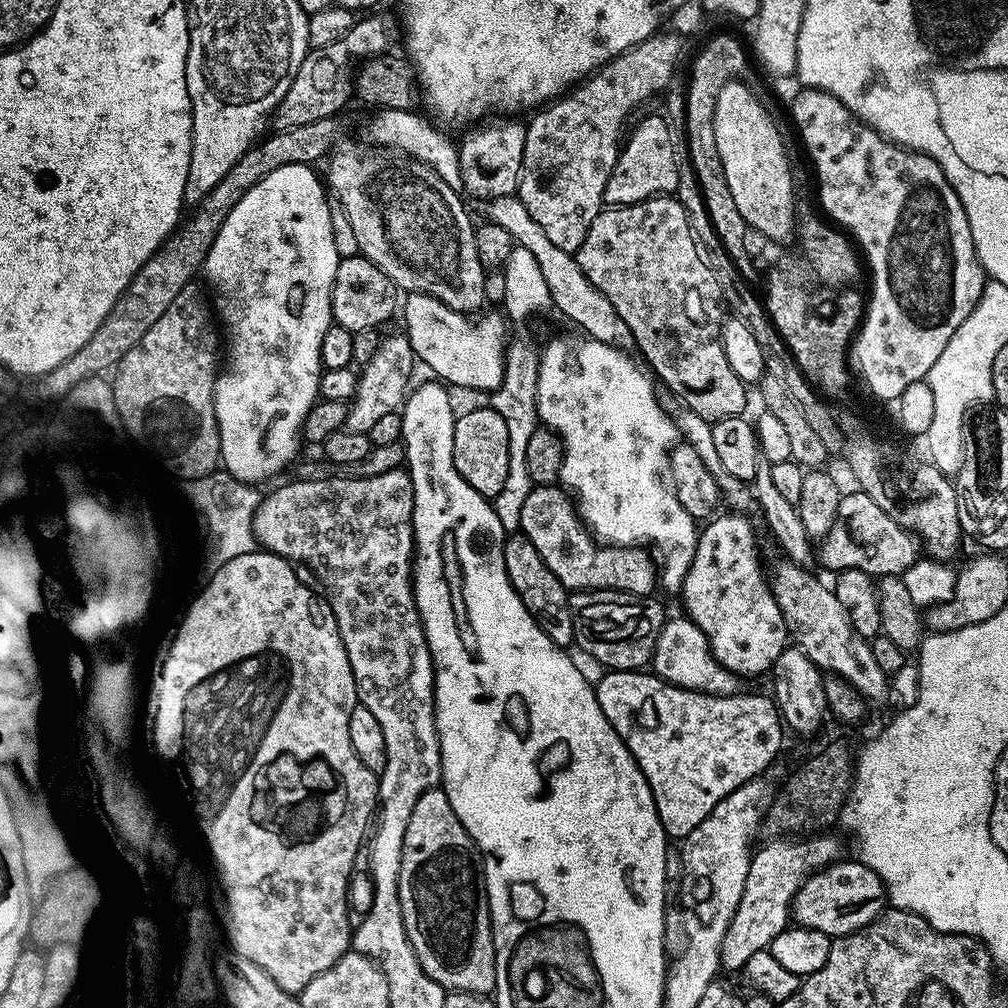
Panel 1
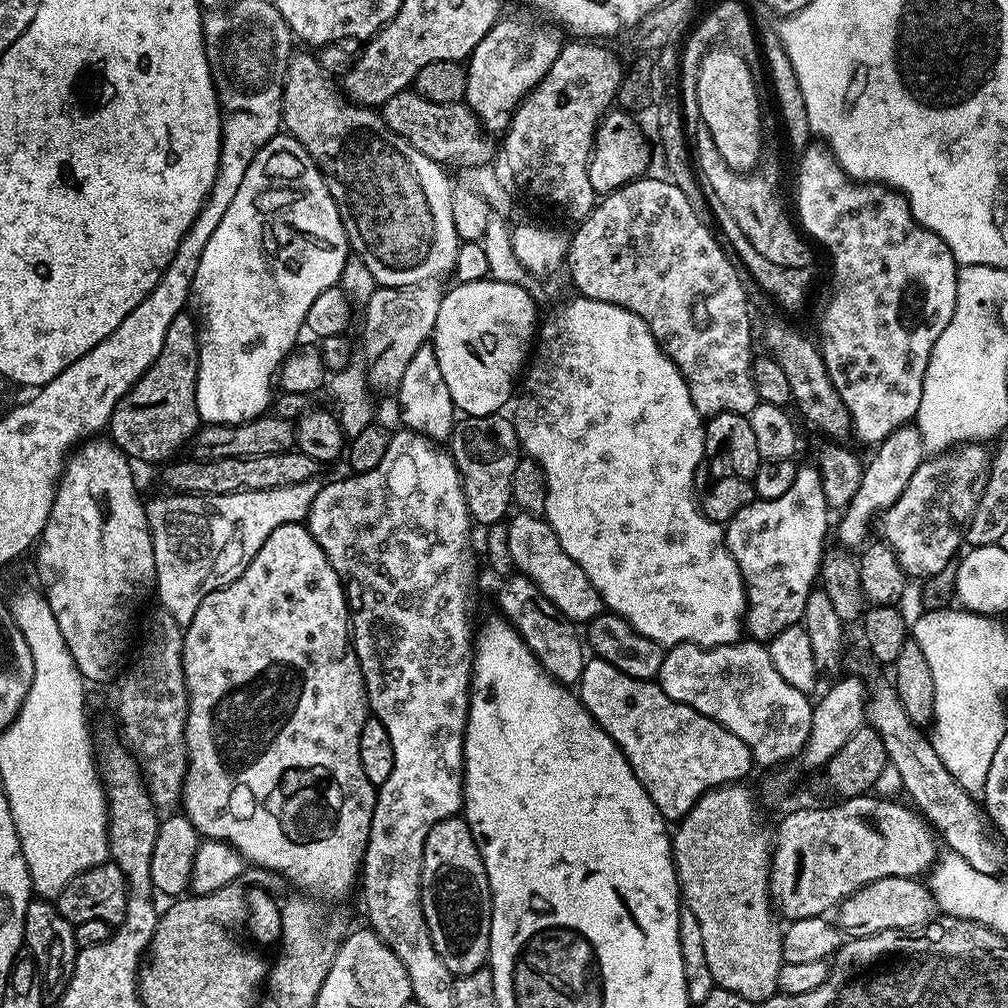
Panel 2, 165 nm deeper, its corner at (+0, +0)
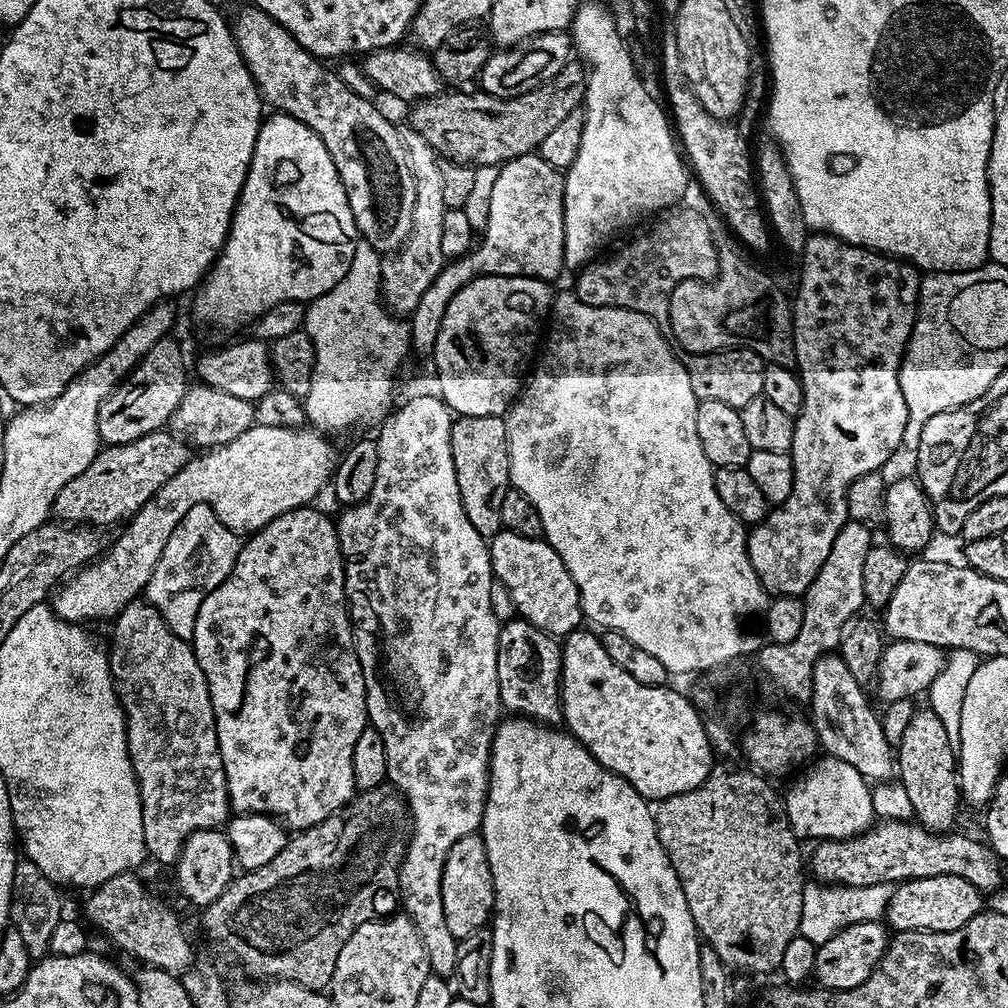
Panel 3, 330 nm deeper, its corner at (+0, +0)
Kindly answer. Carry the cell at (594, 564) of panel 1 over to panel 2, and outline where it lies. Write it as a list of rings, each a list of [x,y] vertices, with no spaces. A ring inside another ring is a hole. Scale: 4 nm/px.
[[[517,511],[515,515],[507,521],[515,571],[519,575],[529,576],[538,586],[538,590],[542,590],[542,594],[546,594],[546,598],[550,598],[550,602],[558,606],[558,610],[567,620],[584,626],[594,617],[601,615],[605,611],[604,599],[598,594],[598,590],[594,590],[582,566],[578,566],[578,562],[574,562],[574,558],[570,558],[570,554],[562,550],[562,542],[558,542],[547,519],[531,512]]]

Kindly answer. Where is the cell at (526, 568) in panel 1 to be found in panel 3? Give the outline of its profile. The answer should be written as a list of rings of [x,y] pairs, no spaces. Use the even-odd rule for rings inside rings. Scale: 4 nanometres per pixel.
[[[515,618],[501,623],[498,634],[498,686],[501,705],[512,711],[509,713],[549,726],[563,721],[564,709],[560,707],[561,647],[557,637],[538,630],[538,626],[528,620]]]

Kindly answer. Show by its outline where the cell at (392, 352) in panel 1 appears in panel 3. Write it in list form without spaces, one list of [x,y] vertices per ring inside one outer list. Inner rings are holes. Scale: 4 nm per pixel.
[[[411,130],[402,136],[404,146],[408,149],[410,174],[414,174],[414,214],[412,215],[412,232],[408,241],[398,252],[393,252],[380,265],[380,290],[385,305],[397,317],[411,317],[412,311],[418,306],[422,294],[426,294],[426,286],[438,278],[446,263],[446,250],[442,246],[444,237],[444,213],[442,202],[442,170],[441,161],[436,152],[422,138],[422,134]]]

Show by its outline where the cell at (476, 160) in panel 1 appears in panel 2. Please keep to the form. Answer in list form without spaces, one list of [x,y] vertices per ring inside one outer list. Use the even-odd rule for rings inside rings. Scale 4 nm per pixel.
[[[512,16],[497,20],[496,25],[474,46],[466,61],[468,77],[463,103],[480,119],[481,126],[489,134],[503,134],[508,131],[516,108],[524,97],[532,91],[538,82],[554,66],[562,47],[562,32],[551,22],[539,24],[528,16]]]

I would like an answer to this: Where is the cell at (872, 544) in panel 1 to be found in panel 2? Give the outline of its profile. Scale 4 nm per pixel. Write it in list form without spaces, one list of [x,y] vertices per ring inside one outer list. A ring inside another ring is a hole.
[[[969,442],[949,448],[946,452],[929,455],[920,463],[918,470],[914,470],[914,478],[906,482],[906,490],[902,490],[898,502],[894,502],[894,506],[880,513],[878,517],[879,539],[891,546],[902,570],[909,578],[916,579],[917,576],[920,582],[927,582],[942,573],[942,570],[957,559],[961,551],[960,540],[962,544],[966,536],[968,521],[972,518],[972,511],[976,508],[988,477],[990,452],[989,449],[984,448],[986,447],[983,443]]]

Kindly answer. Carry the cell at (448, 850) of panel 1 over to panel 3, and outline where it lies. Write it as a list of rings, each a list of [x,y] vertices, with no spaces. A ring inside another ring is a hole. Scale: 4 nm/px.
[[[478,834],[458,838],[454,846],[450,846],[450,854],[446,854],[446,866],[442,866],[442,911],[446,914],[446,927],[454,934],[457,941],[474,934],[474,930],[485,927],[494,911],[492,902],[492,875],[490,862],[486,858],[484,840]]]

